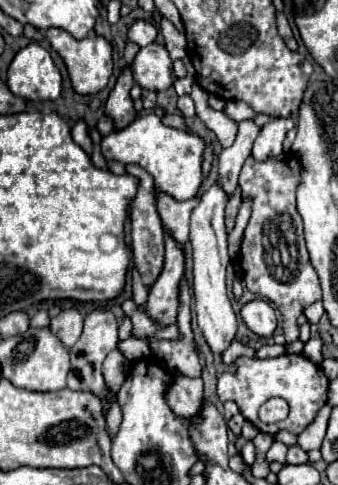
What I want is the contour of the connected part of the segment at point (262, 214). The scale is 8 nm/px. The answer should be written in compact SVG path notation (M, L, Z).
M281 153L281 157L273 157L263 163L249 157L239 175L243 197L253 197L253 215L243 233L239 253L243 279L253 295L273 301L275 307L283 313L287 343L299 337L297 317L301 315L301 311L313 301L321 299L321 283L317 271L309 261L309 251L303 237L303 221L297 213L295 193L299 183L299 161L291 153Z

